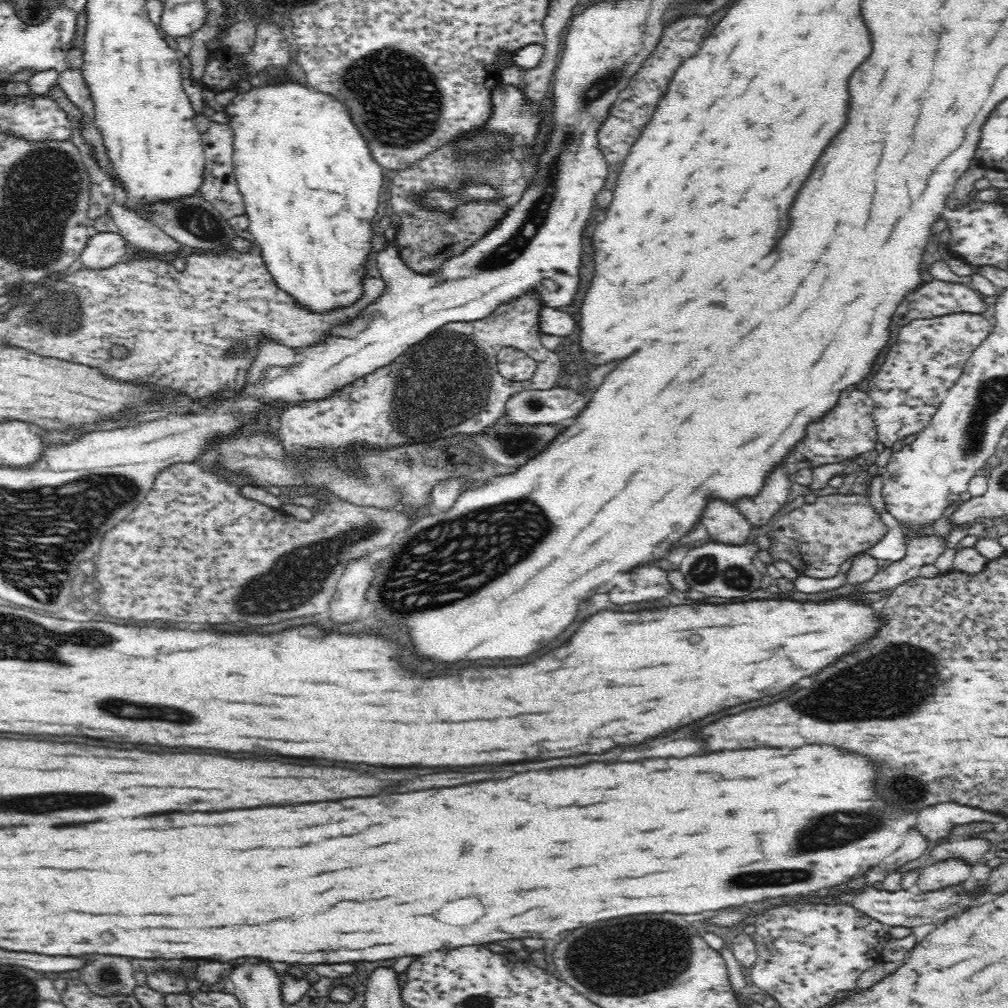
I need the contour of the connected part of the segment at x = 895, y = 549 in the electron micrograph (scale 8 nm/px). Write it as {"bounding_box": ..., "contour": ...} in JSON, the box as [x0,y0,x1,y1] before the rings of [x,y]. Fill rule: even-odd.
{"bounding_box":[858,511,907,562],"contour":[[[886,511],[879,512],[880,520],[885,526],[885,533],[872,546],[866,547],[858,554],[867,554],[872,558],[881,558],[882,560],[890,560],[896,562],[900,560],[907,551],[907,543],[905,535],[900,531],[896,518]]]}

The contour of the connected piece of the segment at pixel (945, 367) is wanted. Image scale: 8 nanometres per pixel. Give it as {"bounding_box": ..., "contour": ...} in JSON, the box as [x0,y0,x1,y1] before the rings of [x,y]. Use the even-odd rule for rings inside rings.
{"bounding_box":[866,313,992,447],"contour":[[[944,313],[934,318],[916,318],[899,326],[896,342],[888,346],[886,360],[868,380],[866,395],[872,399],[877,440],[891,447],[898,440],[920,432],[933,415],[948,388],[956,384],[965,362],[986,340],[992,326],[982,314]]]}

